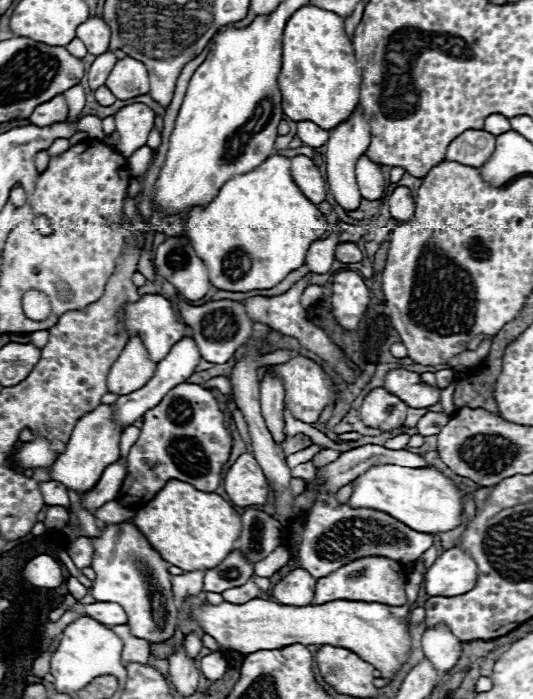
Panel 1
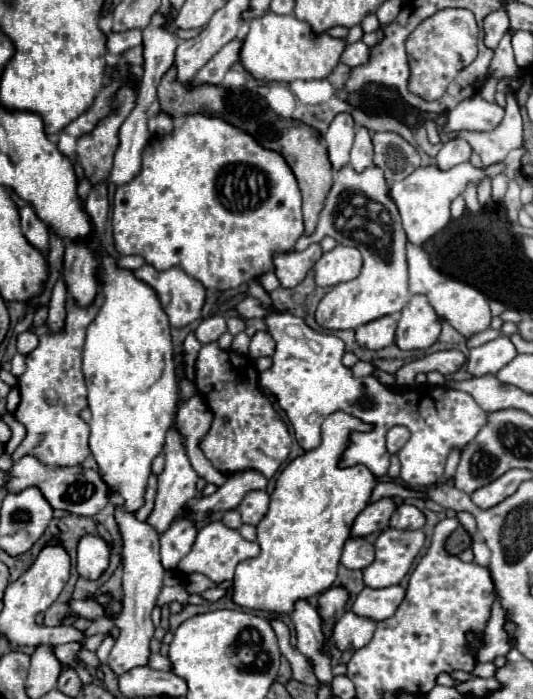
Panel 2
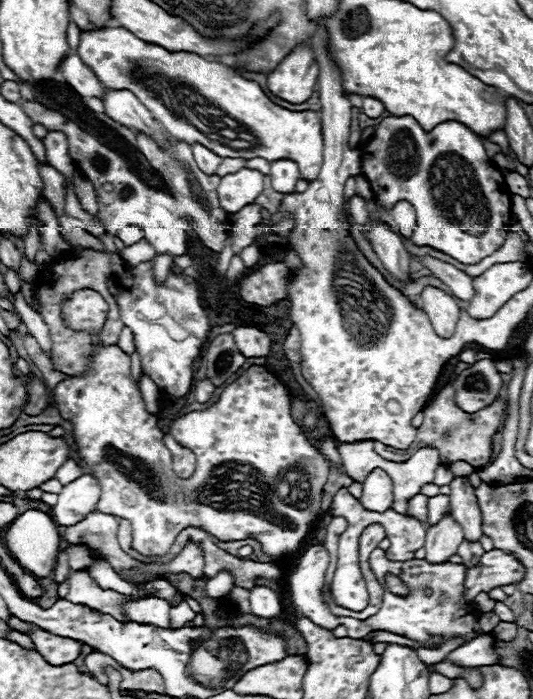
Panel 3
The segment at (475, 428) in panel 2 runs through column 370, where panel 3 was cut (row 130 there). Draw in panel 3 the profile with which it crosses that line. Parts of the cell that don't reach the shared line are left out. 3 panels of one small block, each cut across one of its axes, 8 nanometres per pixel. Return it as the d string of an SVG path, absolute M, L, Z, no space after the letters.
M412 116L384 118L362 148L362 174L384 210L390 210L398 200L408 200L414 206L418 220L416 230L410 236L414 244L432 246L462 264L476 264L496 252L512 228L512 194L504 176L488 158L482 136L474 134L462 122L448 120L426 132Z

